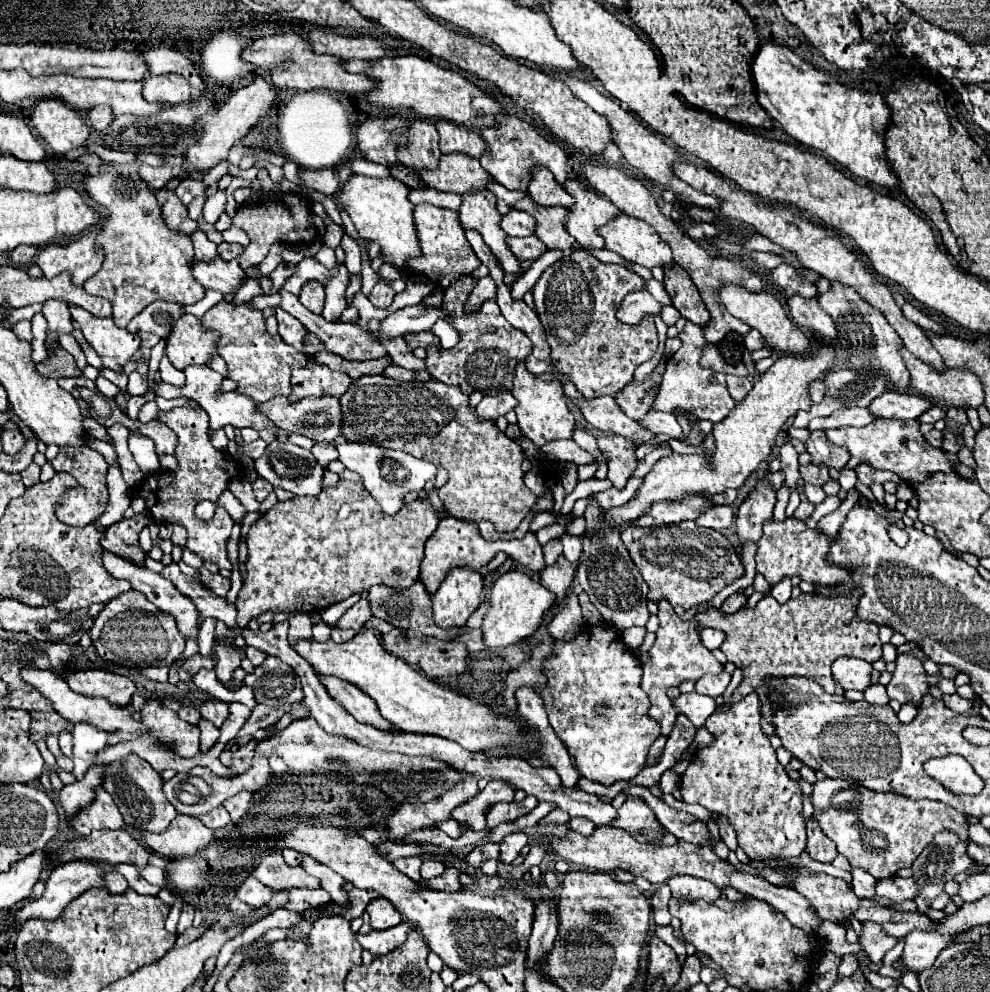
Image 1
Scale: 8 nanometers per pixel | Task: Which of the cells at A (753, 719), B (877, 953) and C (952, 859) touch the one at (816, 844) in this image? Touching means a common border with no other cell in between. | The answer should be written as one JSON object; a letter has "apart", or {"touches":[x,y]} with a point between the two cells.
{"A":{"touches":[806,835]},"B":"apart","C":"apart"}

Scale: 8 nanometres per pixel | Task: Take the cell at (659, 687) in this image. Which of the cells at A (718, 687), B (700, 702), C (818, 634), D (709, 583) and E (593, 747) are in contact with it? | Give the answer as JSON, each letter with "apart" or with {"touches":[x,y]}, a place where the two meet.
{"A":{"touches":[710,673]},"B":{"touches":[675,707]},"C":{"touches":[696,623]},"D":{"touches":[667,600]},"E":{"touches":[648,700]}}

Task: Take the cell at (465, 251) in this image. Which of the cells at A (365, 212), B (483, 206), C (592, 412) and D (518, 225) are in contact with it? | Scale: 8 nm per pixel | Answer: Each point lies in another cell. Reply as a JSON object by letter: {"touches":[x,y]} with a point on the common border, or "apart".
{"A":{"touches":[417,237]},"B":{"touches":[460,222]},"C":"apart","D":"apart"}

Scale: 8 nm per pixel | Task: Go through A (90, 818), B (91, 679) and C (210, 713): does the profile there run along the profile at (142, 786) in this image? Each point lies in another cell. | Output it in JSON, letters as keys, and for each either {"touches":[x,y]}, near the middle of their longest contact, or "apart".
{"A":{"touches":[116,805]},"B":"apart","C":"apart"}

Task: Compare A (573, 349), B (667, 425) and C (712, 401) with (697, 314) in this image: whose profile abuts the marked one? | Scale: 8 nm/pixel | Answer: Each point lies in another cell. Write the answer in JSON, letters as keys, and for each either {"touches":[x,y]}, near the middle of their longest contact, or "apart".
{"A":"apart","B":"apart","C":{"touches":[695,323]}}

